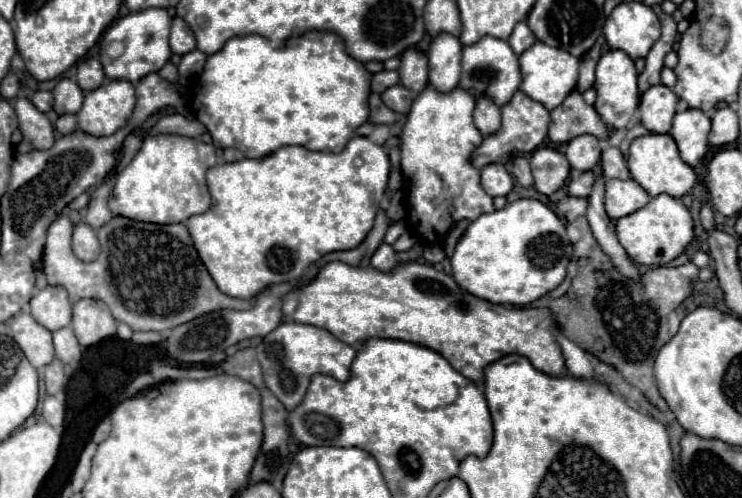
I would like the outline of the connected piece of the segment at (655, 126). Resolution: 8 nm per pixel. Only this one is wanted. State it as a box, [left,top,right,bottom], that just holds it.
[640,84,678,134]

